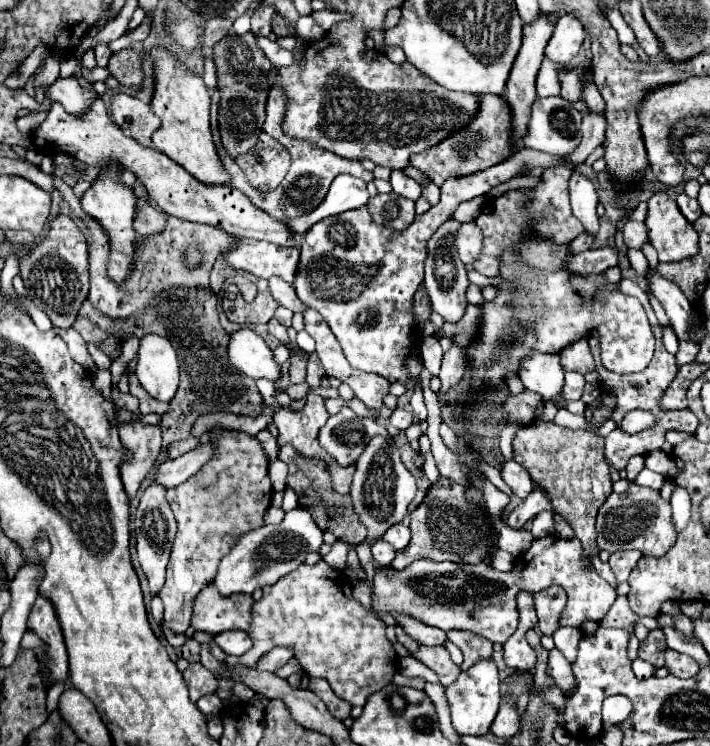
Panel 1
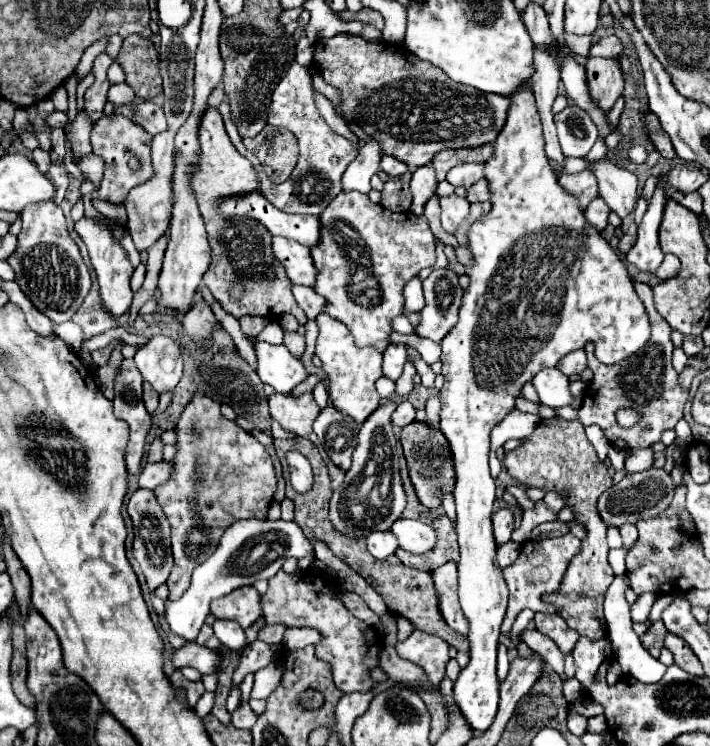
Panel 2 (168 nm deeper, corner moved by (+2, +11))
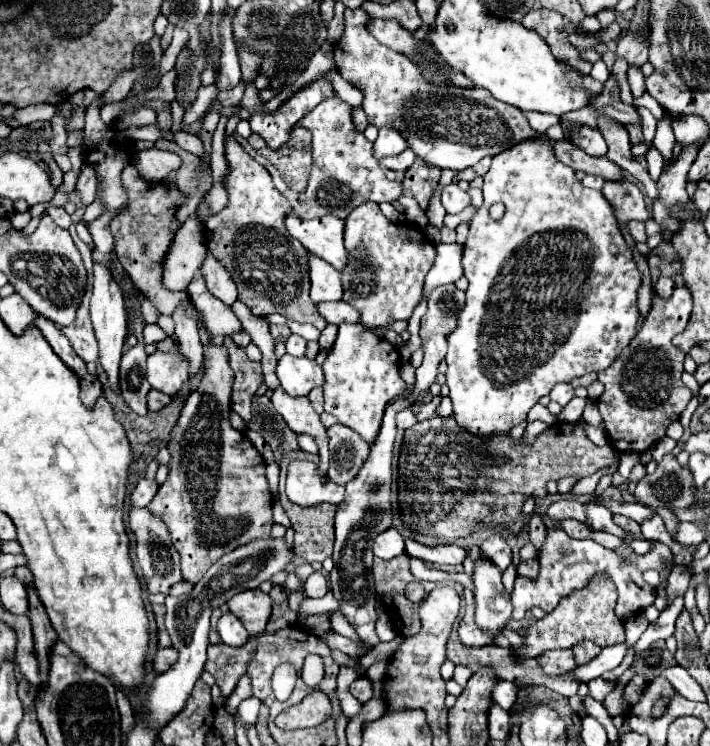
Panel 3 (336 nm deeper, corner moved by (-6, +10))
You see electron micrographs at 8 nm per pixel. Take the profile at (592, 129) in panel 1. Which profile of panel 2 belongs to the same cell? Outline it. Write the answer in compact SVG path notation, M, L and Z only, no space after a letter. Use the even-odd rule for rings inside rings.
M618 57L588 59L586 73L592 99L598 103L600 109L608 113L624 91L624 73L620 69Z

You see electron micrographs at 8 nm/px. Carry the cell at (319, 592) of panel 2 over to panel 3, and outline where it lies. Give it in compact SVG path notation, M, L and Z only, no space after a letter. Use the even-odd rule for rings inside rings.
M356 678L354 684L350 684L350 694L360 702L368 702L372 698L372 682L368 678Z

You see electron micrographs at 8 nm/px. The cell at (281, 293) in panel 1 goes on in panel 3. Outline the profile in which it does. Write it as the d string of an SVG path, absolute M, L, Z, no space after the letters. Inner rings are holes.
M318 302L316 304L318 314L328 322L328 324L340 324L340 322L358 322L356 310L348 306L346 302Z

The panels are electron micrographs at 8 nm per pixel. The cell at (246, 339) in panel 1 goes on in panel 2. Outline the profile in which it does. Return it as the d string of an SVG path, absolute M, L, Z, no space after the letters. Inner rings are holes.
M254 343L254 351L258 357L258 375L262 383L272 385L278 393L292 393L292 389L308 377L302 359L294 357L284 345Z

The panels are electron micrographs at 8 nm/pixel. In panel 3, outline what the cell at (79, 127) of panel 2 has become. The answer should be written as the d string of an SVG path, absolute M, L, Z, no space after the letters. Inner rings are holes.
M82 164L82 170L80 170L80 176L78 176L78 184L76 184L78 192L80 192L80 198L84 204L90 204L94 200L94 192L96 192L96 174L94 174L94 168L90 164Z

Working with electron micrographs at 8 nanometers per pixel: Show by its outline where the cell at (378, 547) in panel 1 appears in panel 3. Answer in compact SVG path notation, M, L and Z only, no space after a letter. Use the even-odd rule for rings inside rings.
M390 528L390 530L384 530L382 534L378 534L374 538L372 550L382 560L390 560L390 558L396 558L396 556L404 554L406 548L404 548L404 538L402 538L400 530Z

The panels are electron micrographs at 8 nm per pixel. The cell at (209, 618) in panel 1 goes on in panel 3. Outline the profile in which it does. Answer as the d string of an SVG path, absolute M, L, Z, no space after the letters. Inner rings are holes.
M244 590L236 596L232 596L228 602L228 608L234 616L240 618L240 622L244 624L244 628L248 630L250 636L260 634L270 618L270 610L272 610L272 600L268 594L264 594L262 590Z

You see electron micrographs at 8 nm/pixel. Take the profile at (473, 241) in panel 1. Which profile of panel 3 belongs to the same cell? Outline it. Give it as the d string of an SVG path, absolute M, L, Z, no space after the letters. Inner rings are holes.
M450 184L442 190L442 206L446 208L448 214L458 214L466 206L470 206L470 196L464 190L460 190L456 184Z

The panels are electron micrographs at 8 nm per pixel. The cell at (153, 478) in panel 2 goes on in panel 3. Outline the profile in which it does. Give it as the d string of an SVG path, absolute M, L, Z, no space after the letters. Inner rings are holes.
M142 478L140 482L138 482L138 486L134 488L134 492L132 492L132 506L148 506L150 502L152 502L152 498L154 498L154 494L156 494L156 490L158 490L158 482L156 480L148 480L148 478Z

